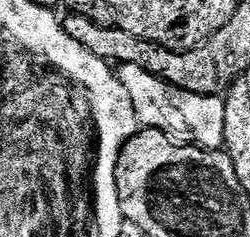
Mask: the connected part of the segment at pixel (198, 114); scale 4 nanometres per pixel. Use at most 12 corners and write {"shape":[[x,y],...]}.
{"shape":[[140,66],[120,77],[142,126],[187,146],[226,143],[226,101]]}

